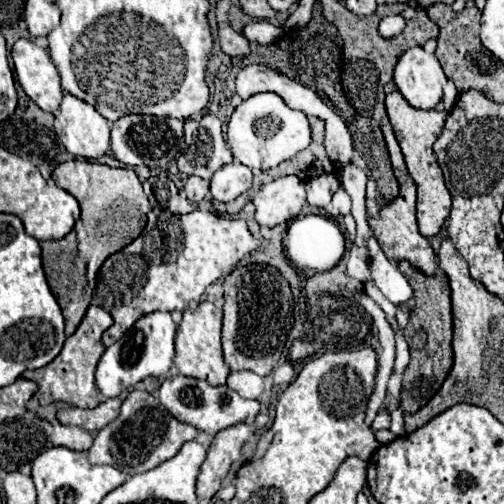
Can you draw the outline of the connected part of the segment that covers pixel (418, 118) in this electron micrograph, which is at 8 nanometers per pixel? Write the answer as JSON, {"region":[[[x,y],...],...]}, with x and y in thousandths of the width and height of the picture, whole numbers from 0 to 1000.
{"region":[[[790,181],[770,185],[762,208],[766,208],[774,248],[782,256],[786,280],[794,284],[794,296],[802,304],[810,343],[821,355],[825,375],[829,375],[829,407],[825,407],[829,454],[841,470],[861,470],[873,458],[873,450],[881,446],[881,438],[889,435],[889,427],[893,427],[893,383],[881,367],[877,339],[873,339],[873,331],[865,323],[865,312],[861,312],[861,300],[857,300],[861,280],[869,276],[869,268],[881,256],[881,240],[885,240],[889,224],[885,220],[865,220],[865,216],[853,216],[853,220],[821,216]]]}

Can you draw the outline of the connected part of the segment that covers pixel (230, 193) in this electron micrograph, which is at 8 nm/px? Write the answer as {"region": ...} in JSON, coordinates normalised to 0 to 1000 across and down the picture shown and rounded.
{"region":[[[456,323],[433,335],[417,355],[421,391],[437,403],[456,403],[500,367],[500,339],[480,323]]]}

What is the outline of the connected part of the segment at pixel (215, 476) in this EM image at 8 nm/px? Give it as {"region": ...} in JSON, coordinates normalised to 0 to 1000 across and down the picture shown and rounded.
{"region":[[[472,839],[429,859],[413,891],[413,903],[397,927],[397,938],[389,946],[393,990],[421,990],[429,982],[456,923],[476,907],[476,891],[500,859],[504,847],[492,839]]]}

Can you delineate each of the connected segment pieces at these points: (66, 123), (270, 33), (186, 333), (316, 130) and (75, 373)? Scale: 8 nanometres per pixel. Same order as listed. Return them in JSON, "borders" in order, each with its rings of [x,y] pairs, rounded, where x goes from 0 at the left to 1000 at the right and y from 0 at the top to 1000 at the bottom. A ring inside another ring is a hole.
{"borders":[[[[139,185],[127,188],[119,216],[111,220],[107,264],[115,268],[119,284],[131,292],[135,304],[167,312],[167,315],[194,315],[210,308],[218,296],[218,244],[183,208],[167,204],[163,196],[151,196]]],[[[496,42],[492,50],[480,54],[480,69],[492,81],[516,85],[516,89],[536,89],[536,85],[556,77],[560,54],[548,54],[548,50],[532,46],[532,42]]],[[[401,597],[389,609],[365,613],[365,633],[353,645],[349,673],[345,673],[345,724],[369,748],[405,752],[421,764],[448,760],[456,744],[456,728],[444,720],[440,685],[437,685],[437,653],[440,653],[440,613],[417,597]]],[[[619,236],[619,284],[595,300],[587,312],[556,327],[556,347],[591,347],[599,359],[611,359],[639,343],[663,343],[659,319],[643,300],[645,246],[637,236]]],[[[179,605],[155,653],[131,673],[119,704],[103,720],[95,720],[95,728],[79,728],[71,736],[48,736],[52,752],[63,752],[75,760],[71,792],[83,804],[95,804],[107,796],[127,796],[147,808],[190,808],[194,804],[194,772],[187,760],[187,736],[210,692],[198,669],[218,645],[222,645],[218,621],[210,621],[206,613],[190,605]]]]}

